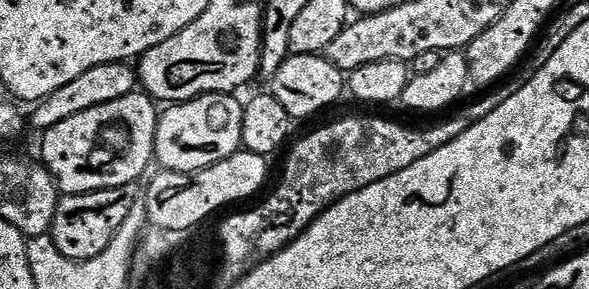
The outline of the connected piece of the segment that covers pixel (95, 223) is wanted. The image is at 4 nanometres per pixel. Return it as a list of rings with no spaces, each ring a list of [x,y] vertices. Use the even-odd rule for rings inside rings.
[[[132,182],[119,188],[107,188],[90,194],[66,194],[60,199],[51,231],[55,248],[71,260],[91,260],[111,244],[111,240],[123,228],[123,220],[131,216],[131,208],[139,204],[139,188]]]

